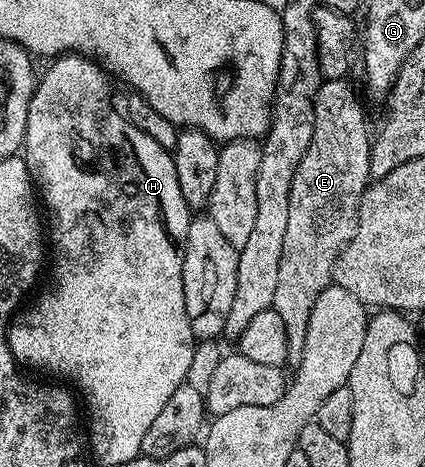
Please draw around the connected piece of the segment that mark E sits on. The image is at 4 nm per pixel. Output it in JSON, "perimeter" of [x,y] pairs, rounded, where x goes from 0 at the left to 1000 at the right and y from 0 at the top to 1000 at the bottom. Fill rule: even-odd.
{"perimeter":[[[816,167],[805,171],[762,171],[760,182],[746,193],[741,233],[736,236],[736,253],[741,255],[736,261],[736,304],[729,317],[718,321],[718,330],[699,355],[699,373],[689,373],[689,398],[680,405],[680,467],[671,490],[671,518],[661,518],[661,561],[652,576],[652,621],[642,627],[638,657],[647,662],[647,670],[661,681],[661,692],[671,698],[675,767],[685,775],[699,775],[708,767],[713,743],[718,741],[718,715],[727,707],[727,672],[736,664],[736,647],[746,647],[746,630],[755,630],[755,621],[765,621],[784,606],[779,580],[807,529],[835,507],[835,486],[845,465],[845,435],[856,411],[864,407],[864,396],[875,392],[878,385],[873,373],[873,302],[878,291],[868,274],[864,283],[864,253],[854,244],[854,223],[845,216],[845,206],[835,199],[835,188],[821,173],[824,169]]]}

